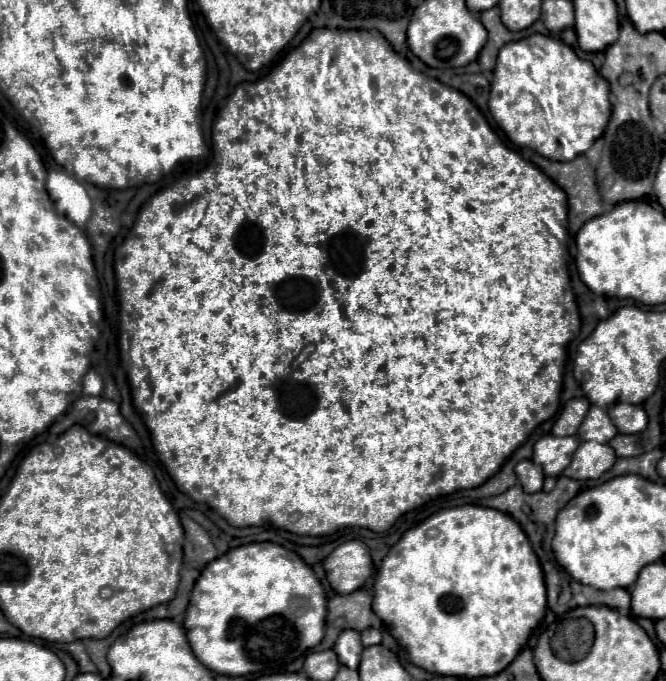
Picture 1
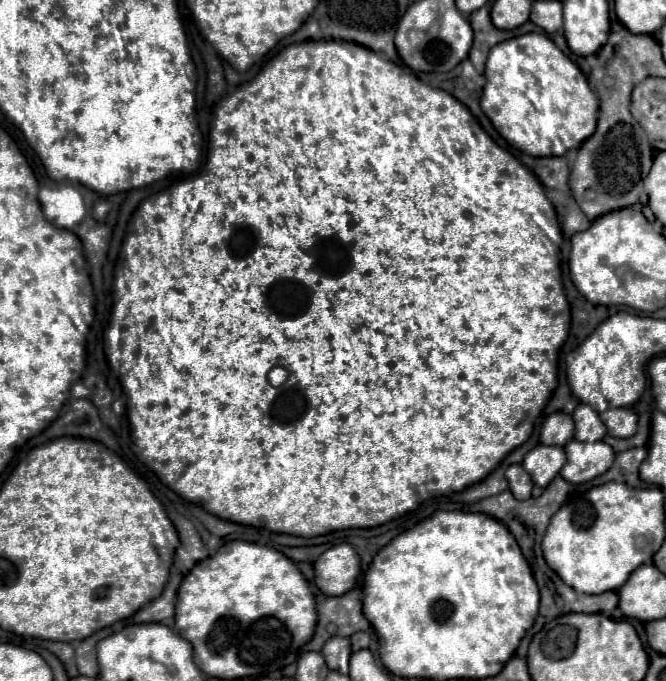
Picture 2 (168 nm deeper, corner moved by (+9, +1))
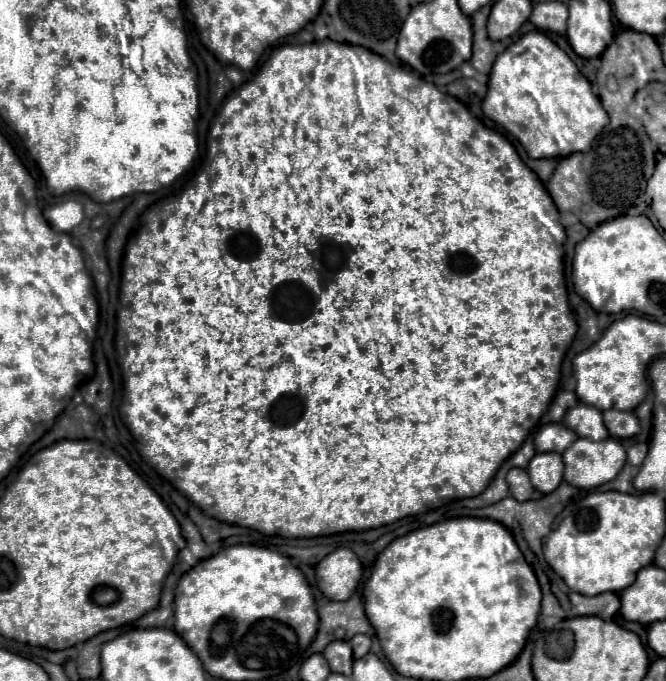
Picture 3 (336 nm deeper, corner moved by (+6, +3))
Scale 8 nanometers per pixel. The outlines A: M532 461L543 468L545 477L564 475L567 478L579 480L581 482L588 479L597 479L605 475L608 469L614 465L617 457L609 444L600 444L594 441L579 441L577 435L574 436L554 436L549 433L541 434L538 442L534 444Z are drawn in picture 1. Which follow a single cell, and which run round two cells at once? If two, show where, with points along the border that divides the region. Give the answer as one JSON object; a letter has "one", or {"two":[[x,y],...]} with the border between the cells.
{"A":{"two":[[580,442],[571,455],[571,460],[564,468],[563,474]]}}

